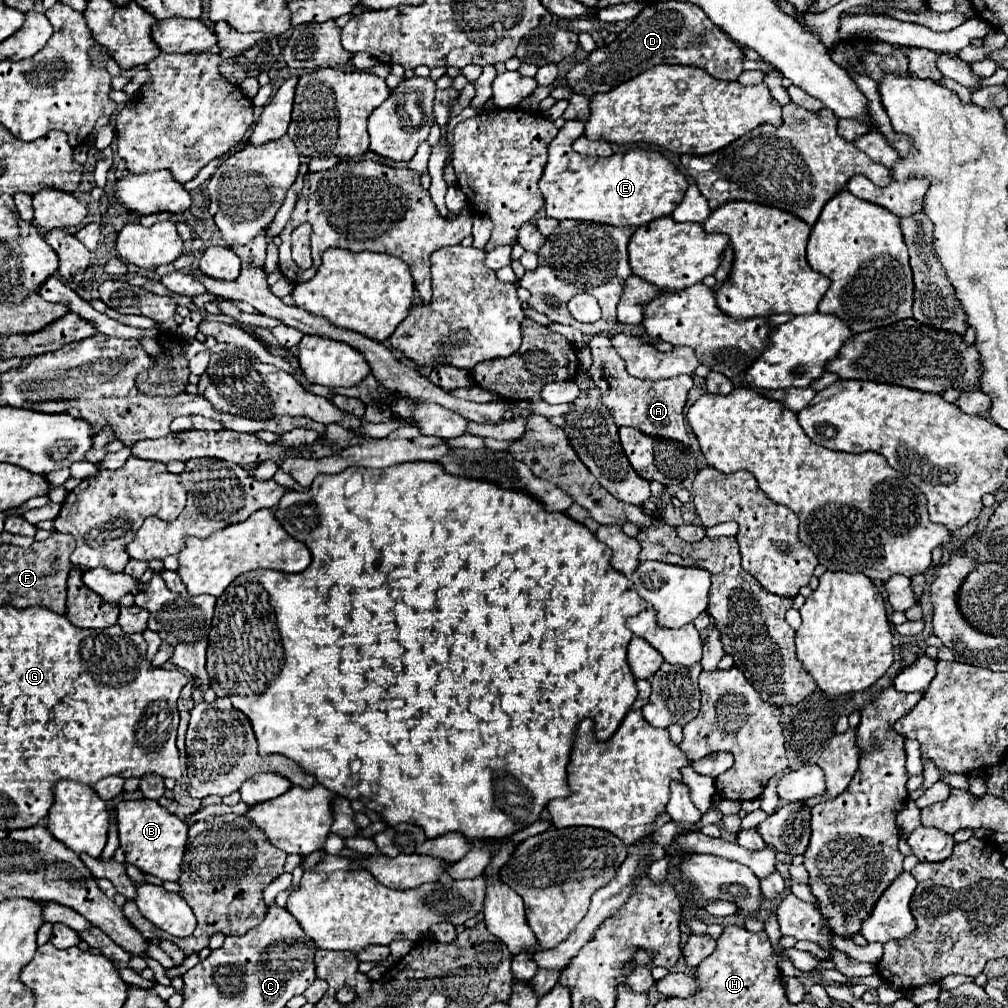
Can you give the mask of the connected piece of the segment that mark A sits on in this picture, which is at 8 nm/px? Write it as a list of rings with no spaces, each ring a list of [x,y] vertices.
[[[594,335],[588,347],[592,351],[592,365],[588,369],[588,375],[594,381],[594,385],[600,389],[600,403],[608,409],[608,413],[612,415],[614,423],[618,423],[618,427],[628,425],[628,427],[640,429],[646,435],[674,439],[690,447],[682,409],[686,405],[686,395],[694,385],[692,375],[678,375],[678,377],[660,379],[660,381],[638,379],[626,371],[624,359],[618,355],[614,345],[610,343],[610,337]]]

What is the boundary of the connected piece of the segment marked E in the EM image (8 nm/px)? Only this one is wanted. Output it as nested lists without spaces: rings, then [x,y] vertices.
[[[568,119],[548,145],[548,163],[540,179],[540,191],[546,199],[546,215],[558,221],[578,219],[608,223],[616,227],[640,227],[652,219],[670,215],[682,203],[688,181],[678,167],[658,151],[630,149],[610,157],[584,157],[572,149],[572,143],[584,134],[585,123]]]

